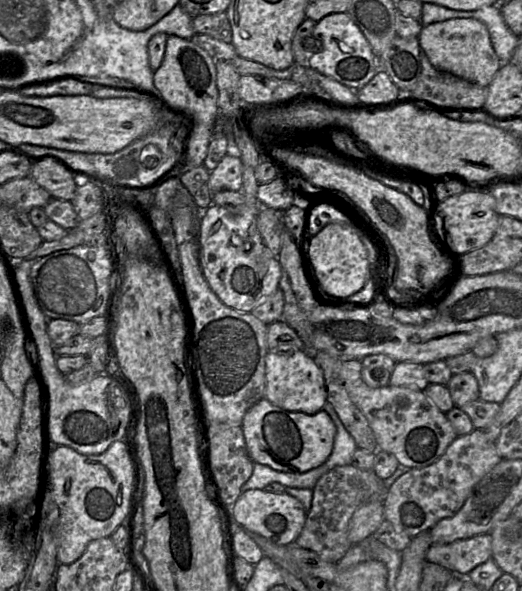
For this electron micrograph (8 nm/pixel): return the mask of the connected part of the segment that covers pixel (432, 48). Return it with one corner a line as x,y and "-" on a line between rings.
454,18
422,26
418,41
434,68
483,88
489,86
502,65
493,49
486,25
474,18

